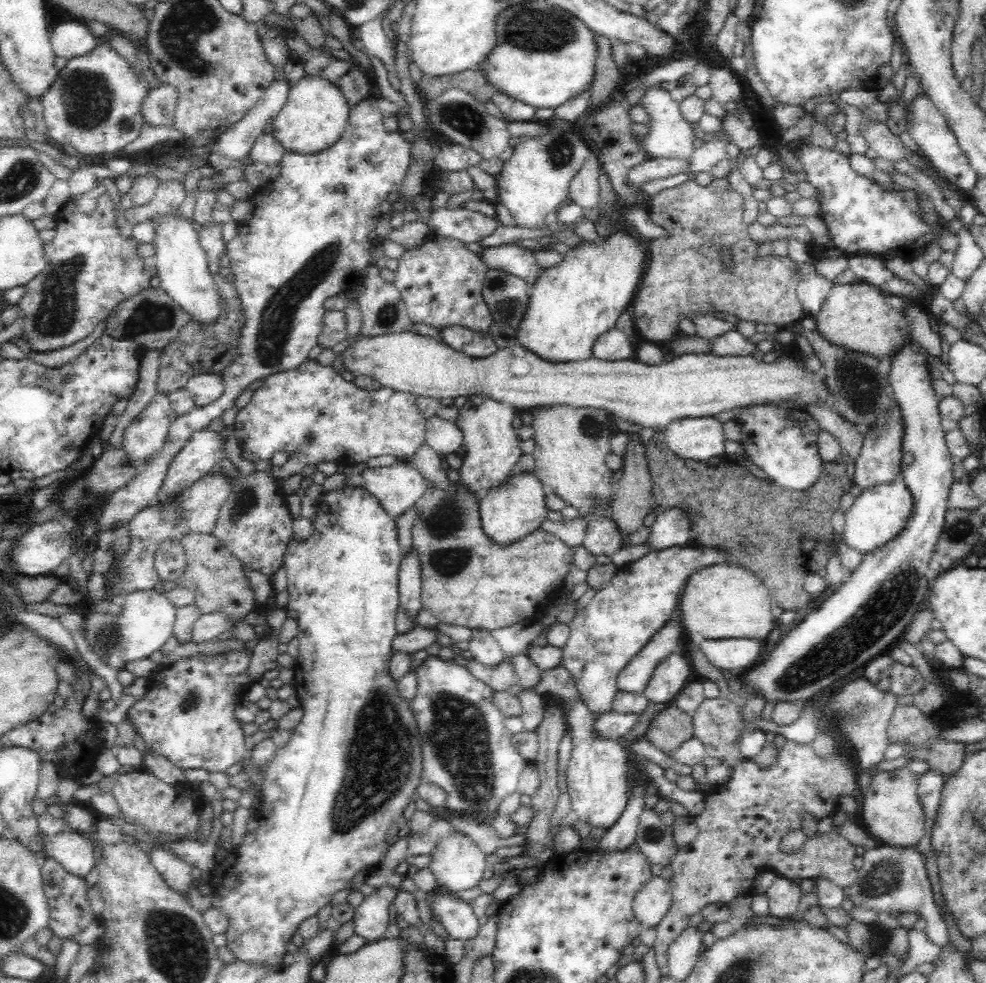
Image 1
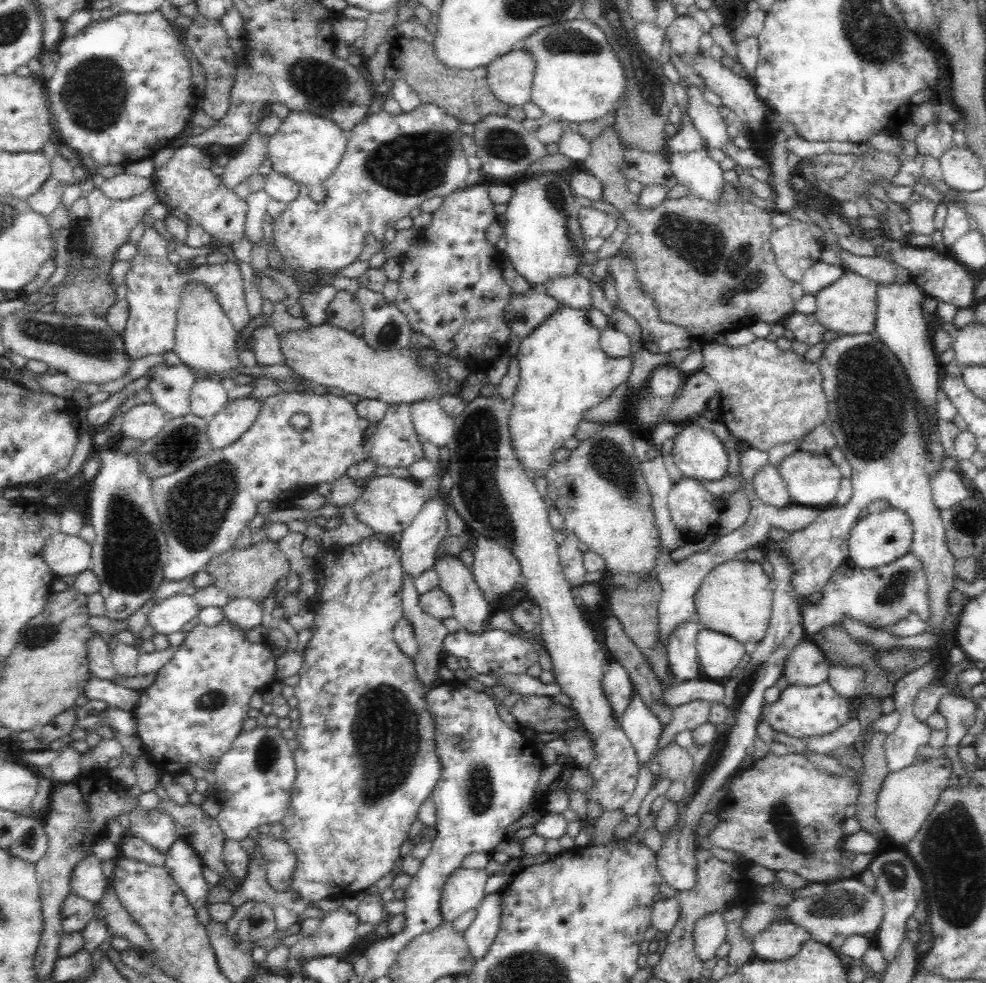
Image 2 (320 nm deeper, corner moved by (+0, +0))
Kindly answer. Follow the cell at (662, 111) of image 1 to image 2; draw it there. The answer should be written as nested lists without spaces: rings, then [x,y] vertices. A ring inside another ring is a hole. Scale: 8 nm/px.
[[[708,150],[673,152],[667,157],[677,182],[686,188],[688,194],[710,203],[715,203],[723,195],[724,171],[719,162],[708,155]]]

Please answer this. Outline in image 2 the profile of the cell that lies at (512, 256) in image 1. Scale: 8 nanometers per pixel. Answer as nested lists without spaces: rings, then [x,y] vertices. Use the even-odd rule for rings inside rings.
[[[582,275],[550,279],[545,292],[553,296],[560,305],[574,309],[590,310],[592,305],[592,283]]]

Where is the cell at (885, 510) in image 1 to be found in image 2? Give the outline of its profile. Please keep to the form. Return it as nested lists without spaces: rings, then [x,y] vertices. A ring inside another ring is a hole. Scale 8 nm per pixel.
[[[888,509],[880,514],[868,514],[852,525],[848,539],[849,558],[858,568],[880,568],[910,553],[912,543],[913,524],[910,518],[900,510]]]

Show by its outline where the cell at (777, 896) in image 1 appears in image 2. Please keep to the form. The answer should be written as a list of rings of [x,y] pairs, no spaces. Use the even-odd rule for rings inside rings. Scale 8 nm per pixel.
[[[774,924],[768,930],[756,936],[753,942],[754,958],[760,958],[771,964],[788,962],[811,940],[804,928],[794,924]]]

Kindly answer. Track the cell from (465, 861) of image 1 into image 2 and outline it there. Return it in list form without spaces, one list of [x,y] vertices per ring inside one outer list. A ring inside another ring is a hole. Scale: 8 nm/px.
[[[458,869],[450,878],[447,880],[444,885],[441,898],[439,910],[443,919],[443,923],[451,923],[460,918],[462,914],[466,914],[468,910],[477,910],[480,906],[482,900],[486,896],[484,892],[486,879],[488,878],[488,873],[485,869]]]

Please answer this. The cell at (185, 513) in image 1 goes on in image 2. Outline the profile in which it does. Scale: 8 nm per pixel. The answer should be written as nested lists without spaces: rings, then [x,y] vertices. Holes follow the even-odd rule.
[[[280,391],[277,395],[263,399],[258,418],[239,440],[225,448],[210,451],[177,472],[154,479],[152,495],[169,548],[163,567],[164,579],[180,581],[192,577],[205,570],[215,556],[232,549],[242,528],[255,518],[258,504],[263,501],[288,502],[314,490],[320,483],[331,485],[360,460],[372,459],[376,461],[376,465],[392,470],[397,467],[409,468],[425,456],[419,434],[412,424],[410,403],[389,405],[384,418],[379,422],[378,432],[370,437],[365,437],[365,431],[369,428],[368,421],[358,417],[354,406],[344,397],[331,393],[318,395]],[[298,413],[310,417],[308,428],[296,430],[292,427],[290,418]]]

